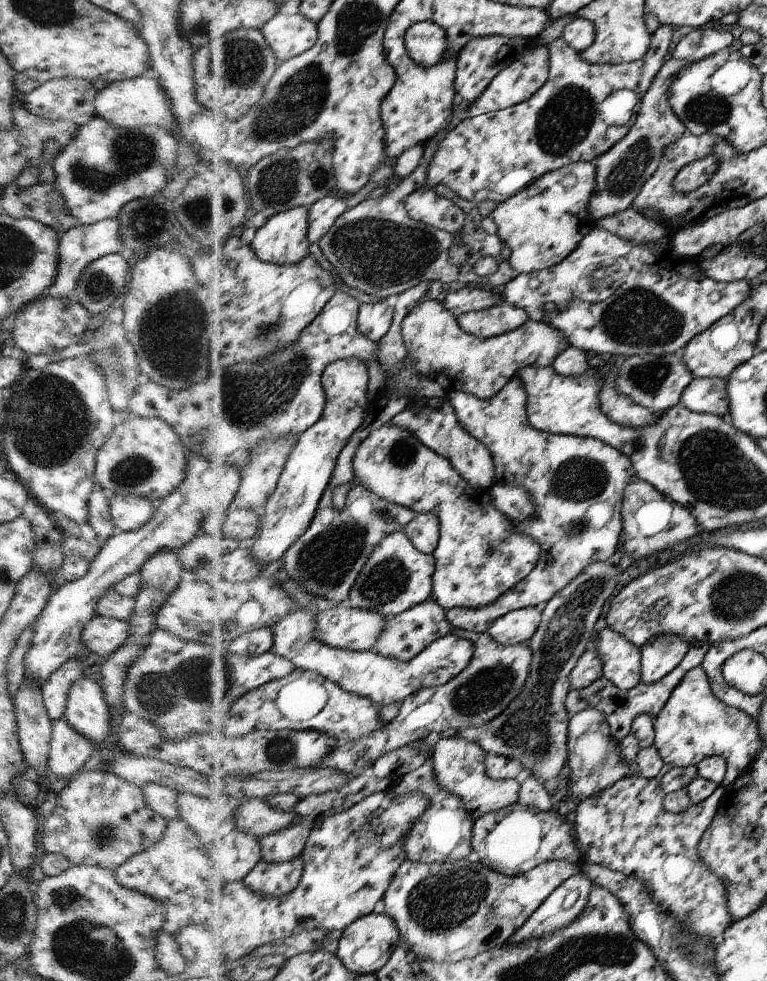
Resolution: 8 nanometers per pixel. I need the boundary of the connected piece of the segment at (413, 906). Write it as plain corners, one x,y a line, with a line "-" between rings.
468,859
468,860
460,860
460,862
436,862
436,864
426,864
423,862
414,862
413,860
406,860
404,864
402,864
402,868
396,872
396,878
392,880
392,886
390,886
390,890
386,893
386,896
383,900
382,910
386,914
390,914
396,922
398,922
398,926
401,928
401,942
406,946
412,953
415,955
412,957
416,961
420,962
420,958
424,958
424,960
434,960
434,962
460,962
464,959
472,960
475,956
479,954
484,954
484,952
488,952
493,948
500,947
504,945
504,942
508,942
510,937
528,920
528,917
531,916
532,913
542,904
542,902
546,901
548,897
551,896
552,893
555,892
556,889
559,888
560,885
563,884
567,878
574,876
574,874
579,873
581,871
581,866
578,864
570,864
570,862
566,862
566,860
553,860
550,862
543,862
542,865
535,866
534,869
530,869
526,873
519,874
518,876
508,876
505,874
500,874
495,870
490,870
484,864
480,864
476,859

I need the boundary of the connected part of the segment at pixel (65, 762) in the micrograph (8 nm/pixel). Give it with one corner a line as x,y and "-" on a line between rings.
64,718
53,722
47,763
48,768
58,778
72,778
82,766
85,766
86,761
95,751
95,745
88,738
84,738
82,734
78,734
76,730
72,730
72,726

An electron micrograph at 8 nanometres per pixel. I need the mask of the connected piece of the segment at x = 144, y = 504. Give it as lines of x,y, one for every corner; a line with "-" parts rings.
109,494
110,512
115,526
124,532
135,531
156,512
156,505
150,498

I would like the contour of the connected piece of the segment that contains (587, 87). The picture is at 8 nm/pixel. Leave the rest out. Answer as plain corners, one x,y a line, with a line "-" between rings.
661,25
652,35
652,46
644,58
624,64
588,64
582,60
570,43
558,38
547,46
550,52
549,75
546,84
520,104
460,122
440,144
432,164
428,166
428,188
446,184
456,190
467,201
478,204
484,200
501,203
508,200
526,186
553,170
568,166
570,163
594,162
596,157
606,154
630,132
639,116
639,106
652,81
658,76
664,64
664,57
673,42
674,26

